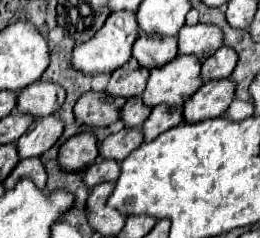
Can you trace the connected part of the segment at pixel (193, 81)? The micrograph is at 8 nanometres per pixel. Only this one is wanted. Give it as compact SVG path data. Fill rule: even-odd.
M178 56L168 64L150 70L148 86L142 94L144 104L184 106L184 102L204 84L200 76L202 62L196 56Z

